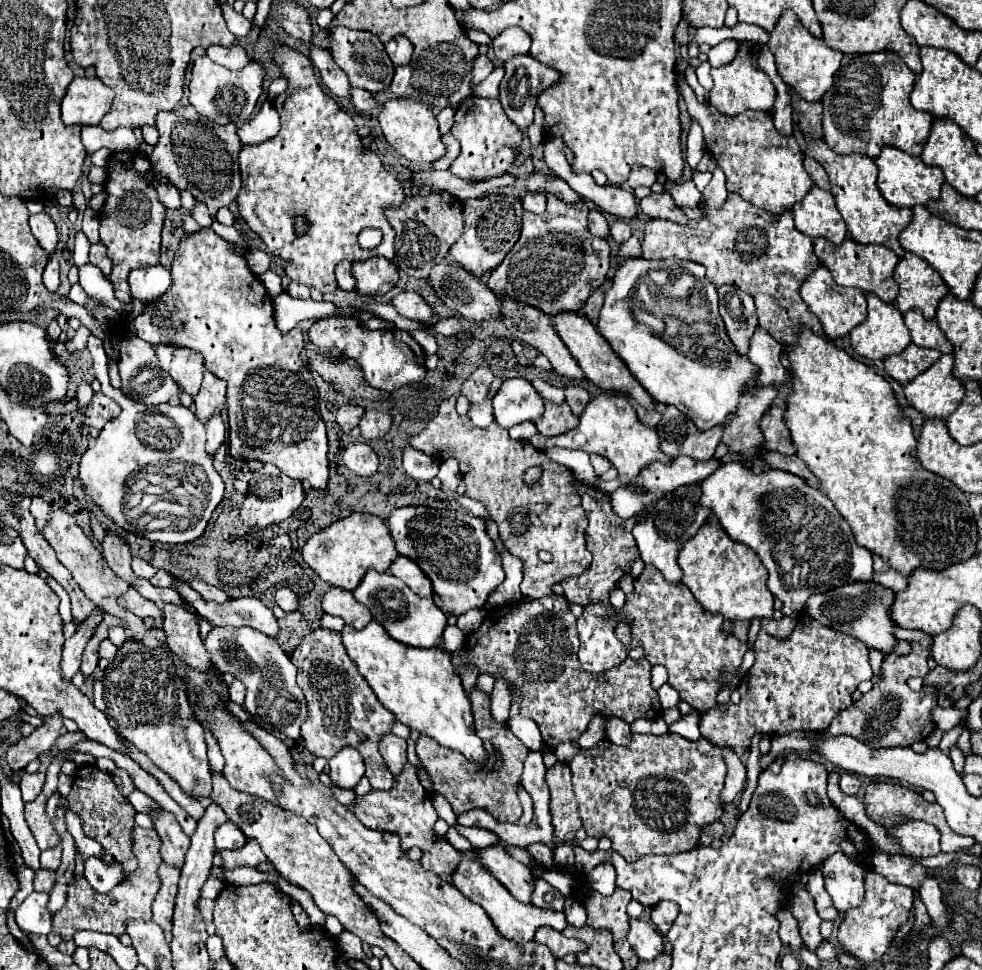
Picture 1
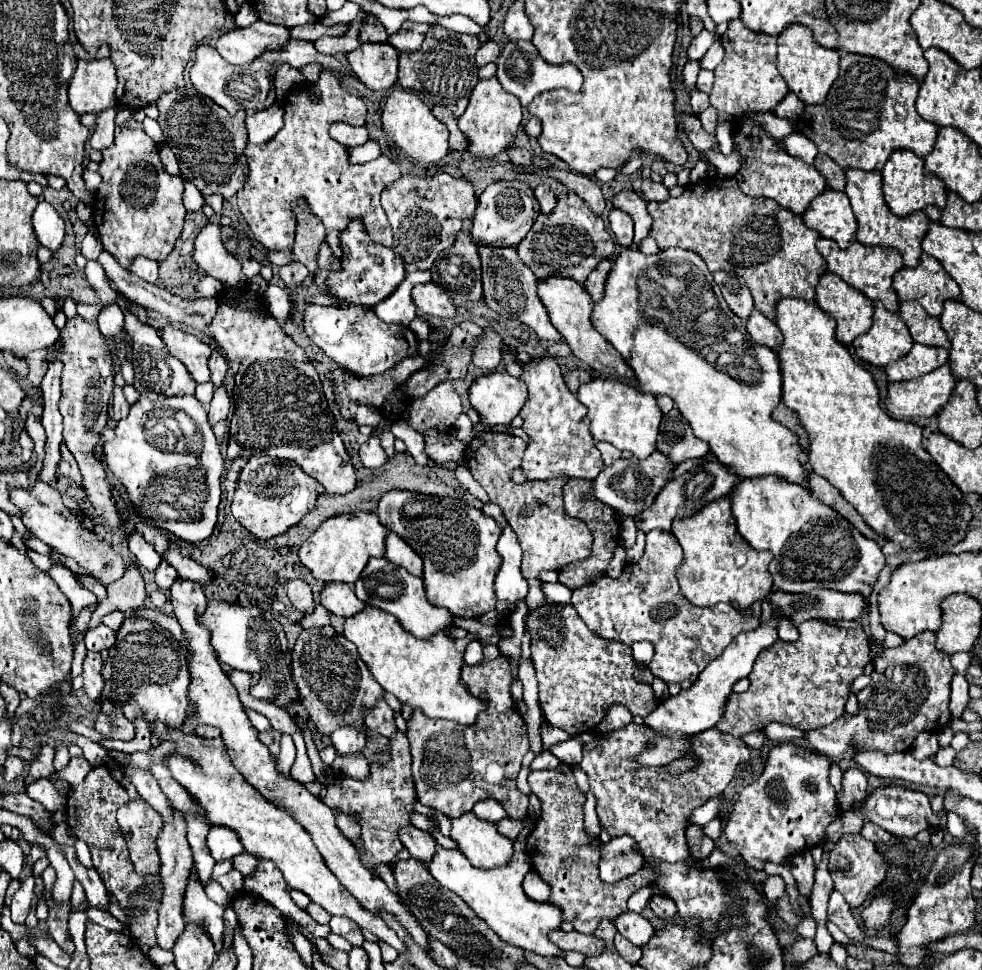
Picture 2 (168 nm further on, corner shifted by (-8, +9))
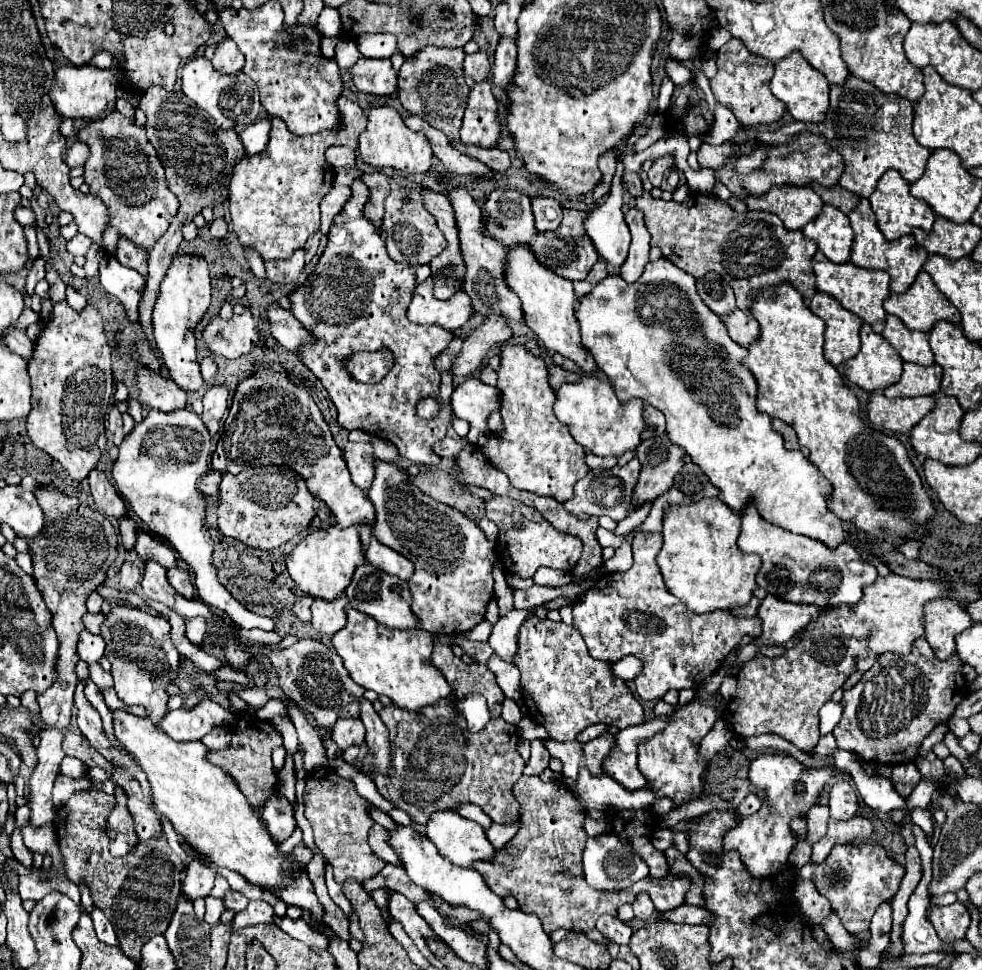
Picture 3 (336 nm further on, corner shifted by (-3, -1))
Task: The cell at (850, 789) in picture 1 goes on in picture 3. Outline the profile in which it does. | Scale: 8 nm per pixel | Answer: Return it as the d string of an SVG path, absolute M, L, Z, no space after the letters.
M840 780L830 790L830 814L838 820L854 818L858 810L858 796L850 782Z

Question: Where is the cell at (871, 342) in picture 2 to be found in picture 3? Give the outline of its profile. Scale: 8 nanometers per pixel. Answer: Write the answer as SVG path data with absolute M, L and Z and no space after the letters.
M866 324L860 328L860 340L862 348L858 356L844 364L844 378L866 392L896 384L902 374L902 358L898 358L898 352Z

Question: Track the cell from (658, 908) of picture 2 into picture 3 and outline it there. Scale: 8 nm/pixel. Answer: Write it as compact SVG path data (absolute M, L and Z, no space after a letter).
M640 892L636 896L632 908L634 908L634 918L638 918L638 920L648 920L654 914L654 910L656 910L652 900L650 900L650 896L646 892Z

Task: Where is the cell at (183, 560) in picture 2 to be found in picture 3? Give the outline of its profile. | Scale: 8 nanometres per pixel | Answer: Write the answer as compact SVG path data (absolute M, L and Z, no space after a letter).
M138 530L134 550L138 552L138 556L140 556L144 562L156 560L156 562L160 562L164 568L176 566L176 556L174 556L174 552L170 550L170 546L164 544L162 540L158 540L158 538L152 538L152 536L150 536L148 532L144 532L144 530Z

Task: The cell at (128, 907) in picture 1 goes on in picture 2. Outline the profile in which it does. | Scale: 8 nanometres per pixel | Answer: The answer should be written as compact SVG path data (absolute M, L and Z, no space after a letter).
M137 798L121 806L117 816L121 816L119 820L125 820L125 840L131 844L135 872L139 876L159 874L161 860L157 852L157 836L163 828L159 814L145 800Z

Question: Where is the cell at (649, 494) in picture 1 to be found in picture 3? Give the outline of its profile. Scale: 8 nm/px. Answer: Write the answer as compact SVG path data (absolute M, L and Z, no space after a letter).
M632 458L626 466L614 466L610 470L590 470L580 482L574 486L574 496L564 502L566 510L574 516L586 512L592 516L610 516L612 520L622 520L628 516L628 504L630 504L630 494L634 488L634 482L638 482L640 474L640 462L638 458Z

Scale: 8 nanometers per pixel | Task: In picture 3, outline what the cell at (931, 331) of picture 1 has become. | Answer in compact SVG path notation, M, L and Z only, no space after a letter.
M894 316L886 318L882 338L886 338L886 342L890 342L890 346L900 354L900 358L904 362L914 362L920 366L934 364L934 356L928 346L928 334L906 330L906 326L902 326L900 318L894 318Z

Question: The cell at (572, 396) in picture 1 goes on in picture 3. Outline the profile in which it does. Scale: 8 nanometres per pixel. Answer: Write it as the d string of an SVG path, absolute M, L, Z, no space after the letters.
M552 366L552 368L548 370L548 382L550 382L550 386L552 386L554 390L558 390L558 386L564 384L564 382L578 382L578 380L580 380L578 374L566 372L566 370L560 368L560 366Z

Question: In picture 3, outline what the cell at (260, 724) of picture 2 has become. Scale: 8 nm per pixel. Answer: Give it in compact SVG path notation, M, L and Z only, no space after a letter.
M206 698L192 710L178 708L168 712L158 726L174 740L200 740L214 726L220 726L222 720L227 720L229 724L236 722L233 714Z

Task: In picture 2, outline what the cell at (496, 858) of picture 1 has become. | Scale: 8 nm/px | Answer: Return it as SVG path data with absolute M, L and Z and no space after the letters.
M473 814L453 818L451 838L457 840L459 850L477 868L499 868L511 862L515 850L513 840L501 836L491 822L483 822Z

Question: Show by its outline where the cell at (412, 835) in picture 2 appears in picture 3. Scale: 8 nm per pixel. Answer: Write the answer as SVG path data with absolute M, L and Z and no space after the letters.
M374 824L374 826L370 828L370 834L368 834L368 844L370 844L372 852L374 852L378 858L382 858L382 860L388 862L388 864L398 864L398 856L394 854L394 850L390 850L386 838L388 838L388 830L382 828L380 824Z

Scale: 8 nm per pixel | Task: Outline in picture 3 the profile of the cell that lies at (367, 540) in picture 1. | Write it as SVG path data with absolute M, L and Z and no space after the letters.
M328 526L328 528L316 530L312 534L308 534L286 556L288 574L298 584L298 588L308 596L324 598L324 600L336 600L350 584L354 566L360 566L360 564L364 564L364 554L362 554L356 526L350 526L350 528Z

